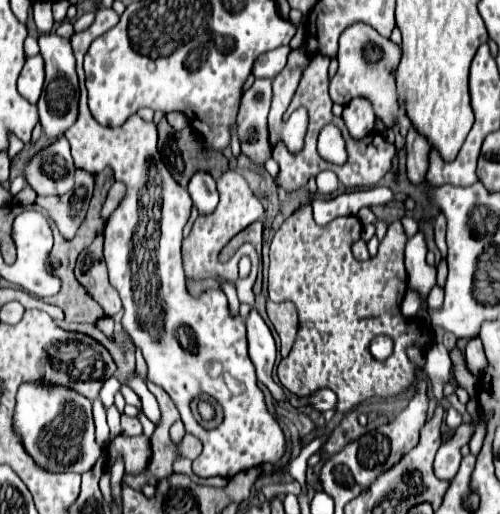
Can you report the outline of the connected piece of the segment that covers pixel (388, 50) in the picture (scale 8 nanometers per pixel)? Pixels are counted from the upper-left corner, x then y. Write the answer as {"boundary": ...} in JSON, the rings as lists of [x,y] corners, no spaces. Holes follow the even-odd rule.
{"boundary":[[[352,24],[348,26],[342,36],[340,36],[340,48],[338,48],[338,70],[336,74],[330,78],[330,98],[334,104],[342,104],[346,106],[352,98],[364,96],[374,104],[376,116],[388,126],[392,128],[394,122],[400,122],[404,118],[404,110],[398,102],[396,96],[396,80],[394,74],[388,74],[388,68],[396,68],[400,62],[400,48],[396,44],[392,44],[388,38],[382,38],[376,30],[372,30],[368,24]],[[372,44],[376,46],[382,54],[378,62],[370,62],[364,56],[364,48]]]}

